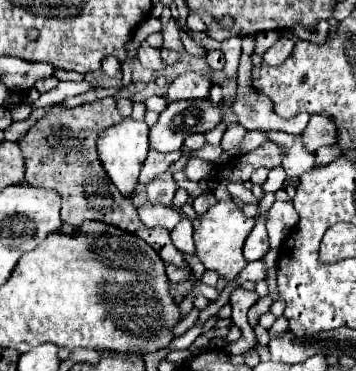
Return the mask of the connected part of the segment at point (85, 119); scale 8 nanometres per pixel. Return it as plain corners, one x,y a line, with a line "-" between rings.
103,98
103,100
95,100
89,104
81,104
75,108
67,108
63,104
53,104
45,116
41,120
37,120
21,138
19,138
19,148
25,160
25,182
31,186
41,186
41,188
53,188
59,192
61,196
61,220
65,224
73,224
79,226
83,220
99,220
111,226
117,226
125,232
131,232
139,238
143,238
151,248
157,250
157,254
163,258
163,262
171,262
175,266
183,266
183,252
179,252
169,236
169,230
165,228
147,228
141,224
137,210
133,206
133,202
127,196
121,196
121,192
117,192
117,186
109,180
109,176
105,174
105,168
97,156
97,134
105,128
109,128
111,124
119,122
121,116
115,108
115,98

